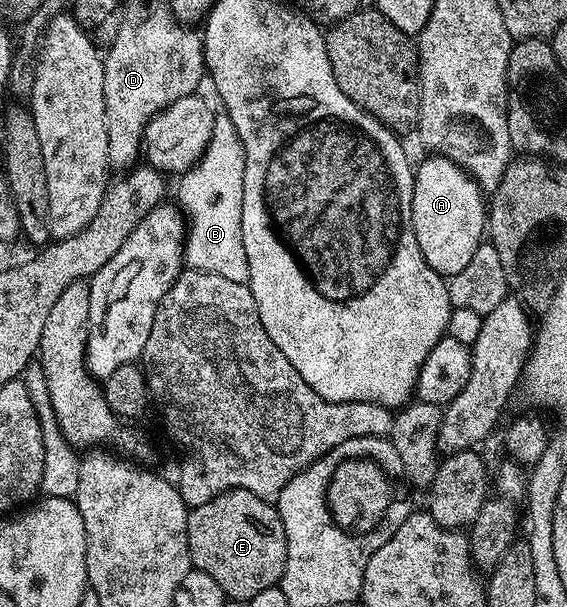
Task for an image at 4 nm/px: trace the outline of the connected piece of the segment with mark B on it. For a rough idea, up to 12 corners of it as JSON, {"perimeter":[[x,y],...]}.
{"perimeter":[[232,119],[181,174],[185,264],[241,285],[246,152]]}

